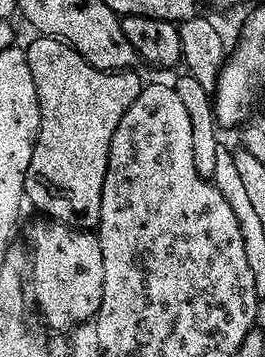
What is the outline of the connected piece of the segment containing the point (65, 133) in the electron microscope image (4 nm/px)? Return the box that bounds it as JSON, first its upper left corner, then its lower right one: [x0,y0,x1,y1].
[24,37,142,232]

